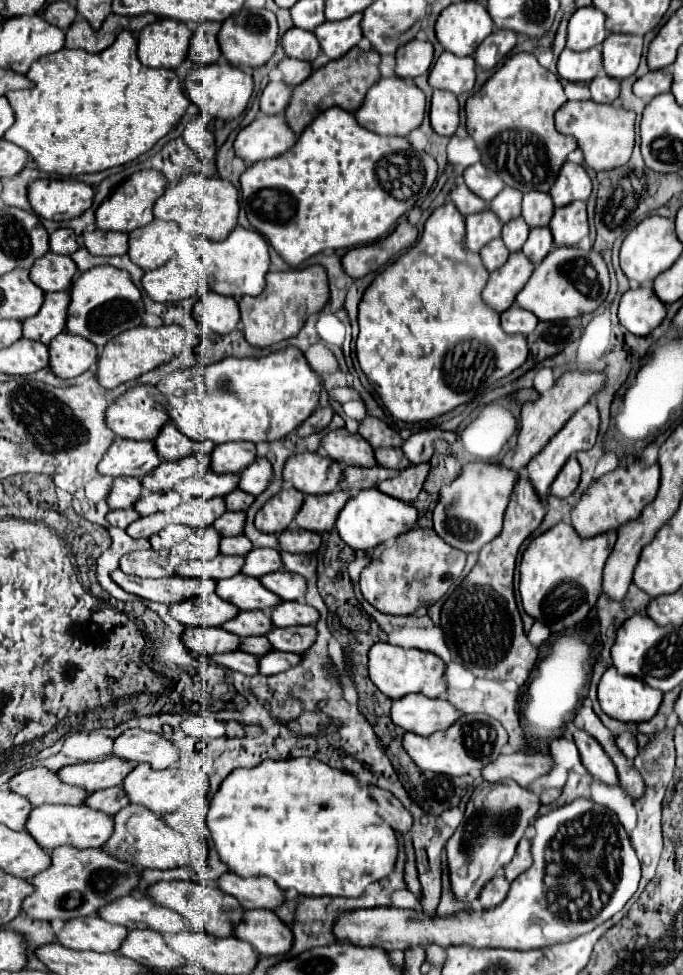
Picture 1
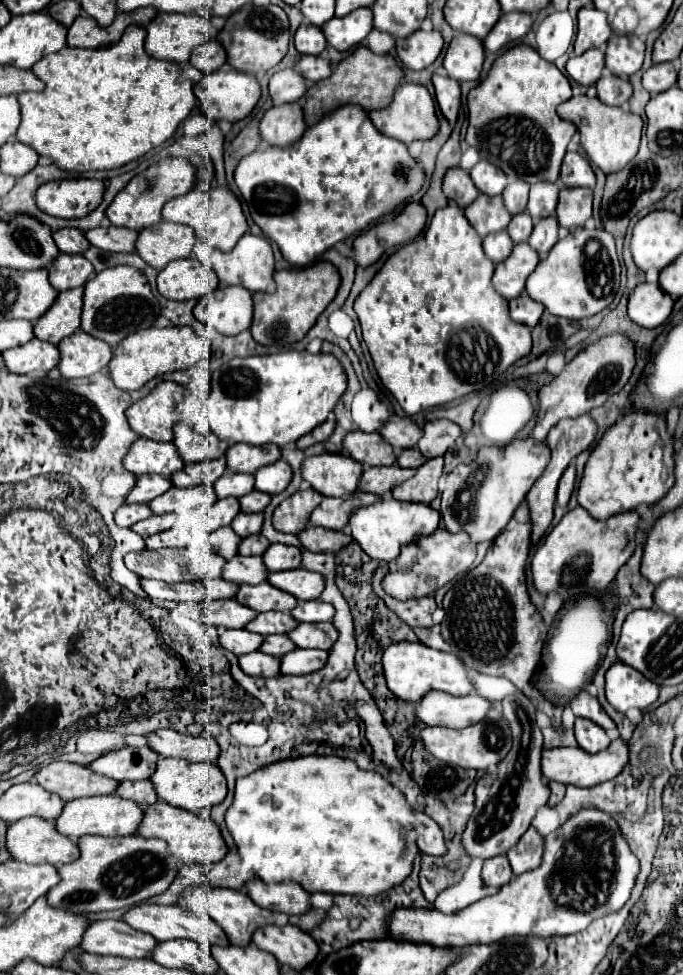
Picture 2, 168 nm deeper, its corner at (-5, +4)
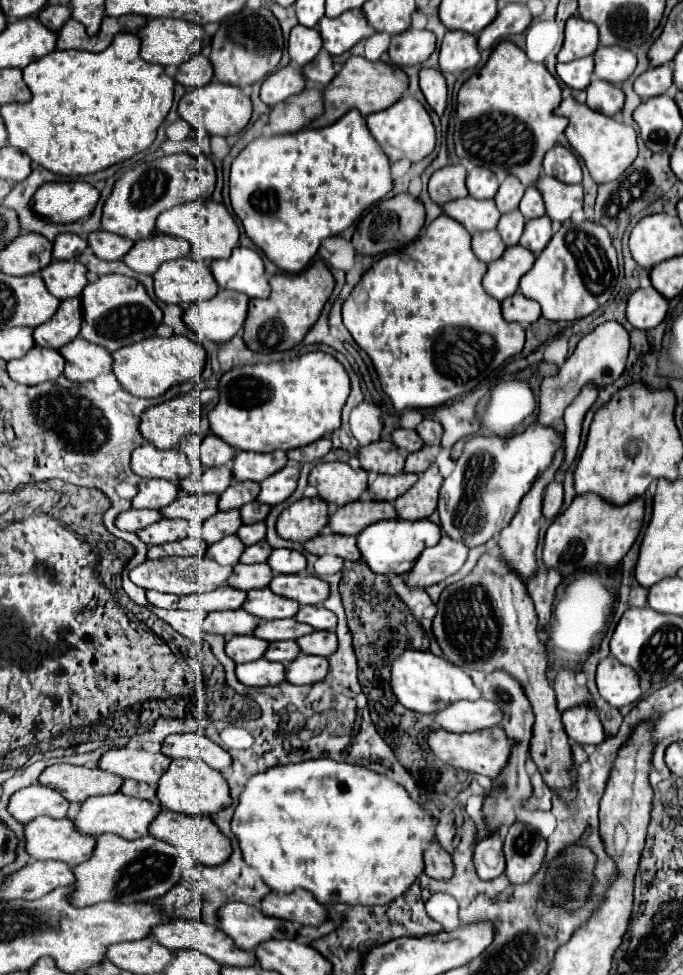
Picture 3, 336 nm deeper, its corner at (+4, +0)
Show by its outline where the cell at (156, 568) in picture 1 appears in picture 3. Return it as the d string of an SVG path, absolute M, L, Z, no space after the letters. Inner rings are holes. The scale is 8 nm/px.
M160 558L160 560L146 560L144 564L136 566L130 572L130 580L144 588L144 590L156 590L156 592L166 592L166 594L176 594L176 596L184 596L184 594L202 594L202 592L212 592L220 586L226 584L228 576L232 574L232 566L220 566L218 562L210 560L210 558Z

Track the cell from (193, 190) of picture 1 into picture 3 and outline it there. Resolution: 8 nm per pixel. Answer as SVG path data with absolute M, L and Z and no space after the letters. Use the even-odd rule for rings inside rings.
M210 198L208 200L198 200L198 202L186 202L186 204L180 204L174 210L166 210L162 216L158 216L156 228L162 234L178 236L178 238L188 240L190 246L192 246L192 254L198 256L204 262L230 256L230 252L238 244L238 236L240 236L236 220L230 216L226 206L218 204Z

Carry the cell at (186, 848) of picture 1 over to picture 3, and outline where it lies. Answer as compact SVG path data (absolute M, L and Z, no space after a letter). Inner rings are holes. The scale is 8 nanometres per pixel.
M164 810L162 816L158 816L158 820L154 820L154 824L150 824L150 834L158 836L160 840L166 840L168 844L174 844L180 850L190 852L198 862L202 862L206 866L224 864L232 852L230 838L226 838L220 832L220 828L214 824L214 820L210 816L188 816L188 814Z

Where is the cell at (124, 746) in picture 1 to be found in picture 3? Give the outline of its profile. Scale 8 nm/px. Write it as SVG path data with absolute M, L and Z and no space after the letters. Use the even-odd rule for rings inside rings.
M172 734L162 742L162 752L170 758L204 760L214 770L232 766L232 756L202 734Z

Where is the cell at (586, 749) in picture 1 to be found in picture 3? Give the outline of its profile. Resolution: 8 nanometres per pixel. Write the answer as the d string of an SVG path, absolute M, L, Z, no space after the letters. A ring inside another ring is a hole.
M578 704L562 712L566 734L580 744L600 744L604 740L604 728L600 724L594 704Z

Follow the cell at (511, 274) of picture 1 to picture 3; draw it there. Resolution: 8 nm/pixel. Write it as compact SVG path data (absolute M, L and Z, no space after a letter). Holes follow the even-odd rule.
M520 244L506 248L506 252L488 264L488 272L482 280L484 290L496 300L504 300L518 290L520 278L534 266L534 254Z

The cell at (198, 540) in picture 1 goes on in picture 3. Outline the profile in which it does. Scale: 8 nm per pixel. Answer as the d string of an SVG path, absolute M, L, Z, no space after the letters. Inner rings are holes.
M226 536L220 542L208 546L208 558L216 560L218 564L238 564L240 556L244 552L244 544L238 540L238 536Z

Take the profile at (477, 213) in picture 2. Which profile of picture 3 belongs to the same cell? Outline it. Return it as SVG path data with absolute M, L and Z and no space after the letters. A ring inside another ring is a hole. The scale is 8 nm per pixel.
M472 196L446 202L442 208L450 218L464 224L470 234L476 234L482 230L494 230L500 218L500 212L494 200L476 200Z

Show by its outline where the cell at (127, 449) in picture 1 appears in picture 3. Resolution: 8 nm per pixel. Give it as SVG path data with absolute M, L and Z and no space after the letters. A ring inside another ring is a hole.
M142 444L132 452L132 472L142 478L164 478L174 484L190 476L190 460L178 450L158 450L152 444Z

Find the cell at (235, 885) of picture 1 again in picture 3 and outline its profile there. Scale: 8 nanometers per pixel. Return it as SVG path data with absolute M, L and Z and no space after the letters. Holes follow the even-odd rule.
M294 890L292 894L270 892L260 908L266 916L292 920L302 926L320 926L328 920L328 908L316 902L308 890Z

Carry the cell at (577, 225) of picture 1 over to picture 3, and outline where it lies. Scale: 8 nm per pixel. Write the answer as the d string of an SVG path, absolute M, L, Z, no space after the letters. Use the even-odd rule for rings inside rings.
M542 174L534 186L542 192L546 214L552 220L564 222L574 210L582 208L582 184L564 184L552 176Z

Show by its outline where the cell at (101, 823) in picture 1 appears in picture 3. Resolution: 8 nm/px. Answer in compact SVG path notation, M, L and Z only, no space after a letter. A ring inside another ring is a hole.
M122 792L116 794L106 794L106 796L92 796L88 798L82 806L78 816L74 818L74 824L78 830L86 832L86 834L118 834L126 840L134 840L134 838L142 838L148 834L148 826L150 822L162 812L162 808L150 800L142 800L142 798L134 798L134 796L126 796Z

